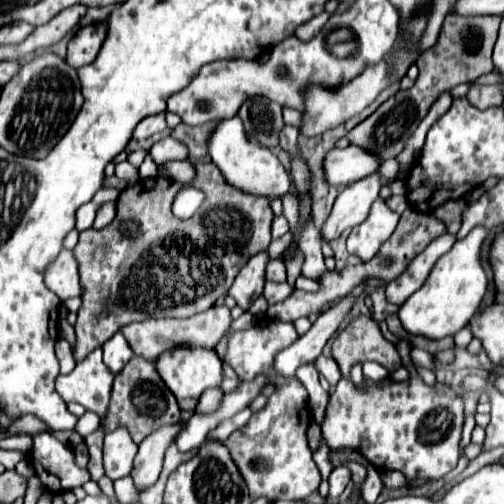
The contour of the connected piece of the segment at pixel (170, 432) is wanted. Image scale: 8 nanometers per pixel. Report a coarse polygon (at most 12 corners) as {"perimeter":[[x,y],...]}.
{"perimeter":[[182,424],[140,444],[130,472],[138,494],[156,484],[164,452]]}

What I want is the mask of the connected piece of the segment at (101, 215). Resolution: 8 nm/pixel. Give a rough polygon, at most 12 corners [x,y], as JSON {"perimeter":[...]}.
{"perimeter":[[104,202],[96,210],[94,228],[108,226],[116,216],[116,202]]}

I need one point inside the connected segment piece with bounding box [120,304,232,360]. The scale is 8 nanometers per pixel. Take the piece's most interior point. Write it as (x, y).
(150, 338)

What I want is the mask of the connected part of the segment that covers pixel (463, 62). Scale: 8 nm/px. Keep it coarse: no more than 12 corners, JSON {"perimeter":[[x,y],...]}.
{"perimeter":[[450,12],[420,74],[354,126],[396,158],[442,92],[494,70],[500,16]]}

